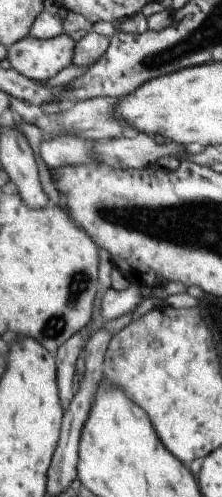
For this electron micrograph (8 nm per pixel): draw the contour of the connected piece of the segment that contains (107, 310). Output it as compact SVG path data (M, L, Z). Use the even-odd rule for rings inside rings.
M130 285L123 291L115 291L111 287L105 289L100 302L103 322L131 313L139 305L139 301L141 301L141 295L139 295L138 286Z

